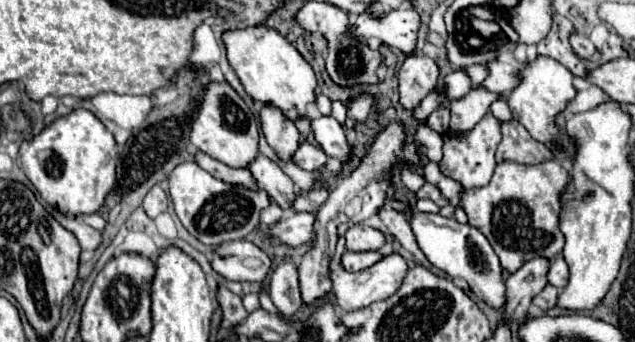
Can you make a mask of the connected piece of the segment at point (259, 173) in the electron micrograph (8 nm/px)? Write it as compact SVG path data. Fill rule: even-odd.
M259 154L247 166L247 170L255 178L257 186L263 188L283 210L291 208L291 204L295 200L295 186L291 182L291 178L273 160Z

